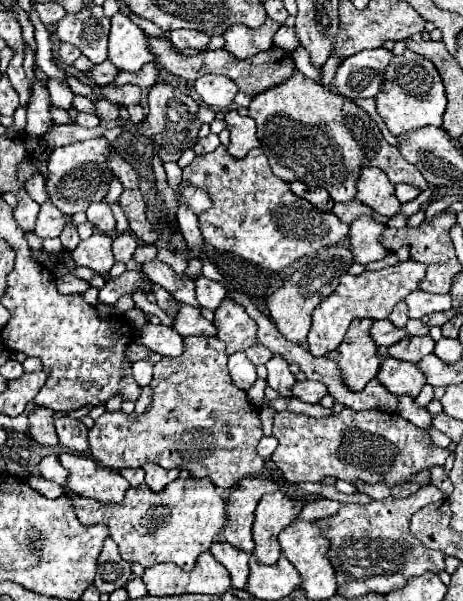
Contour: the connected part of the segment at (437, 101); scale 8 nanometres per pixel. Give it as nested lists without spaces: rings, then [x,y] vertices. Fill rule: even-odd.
[[[407,48],[403,54],[391,58],[383,76],[385,80],[381,90],[375,96],[375,104],[377,104],[379,116],[385,120],[393,136],[399,136],[415,128],[423,128],[423,124],[433,124],[441,128],[447,100],[445,100],[445,88],[443,88],[441,76],[435,70],[431,60]]]

